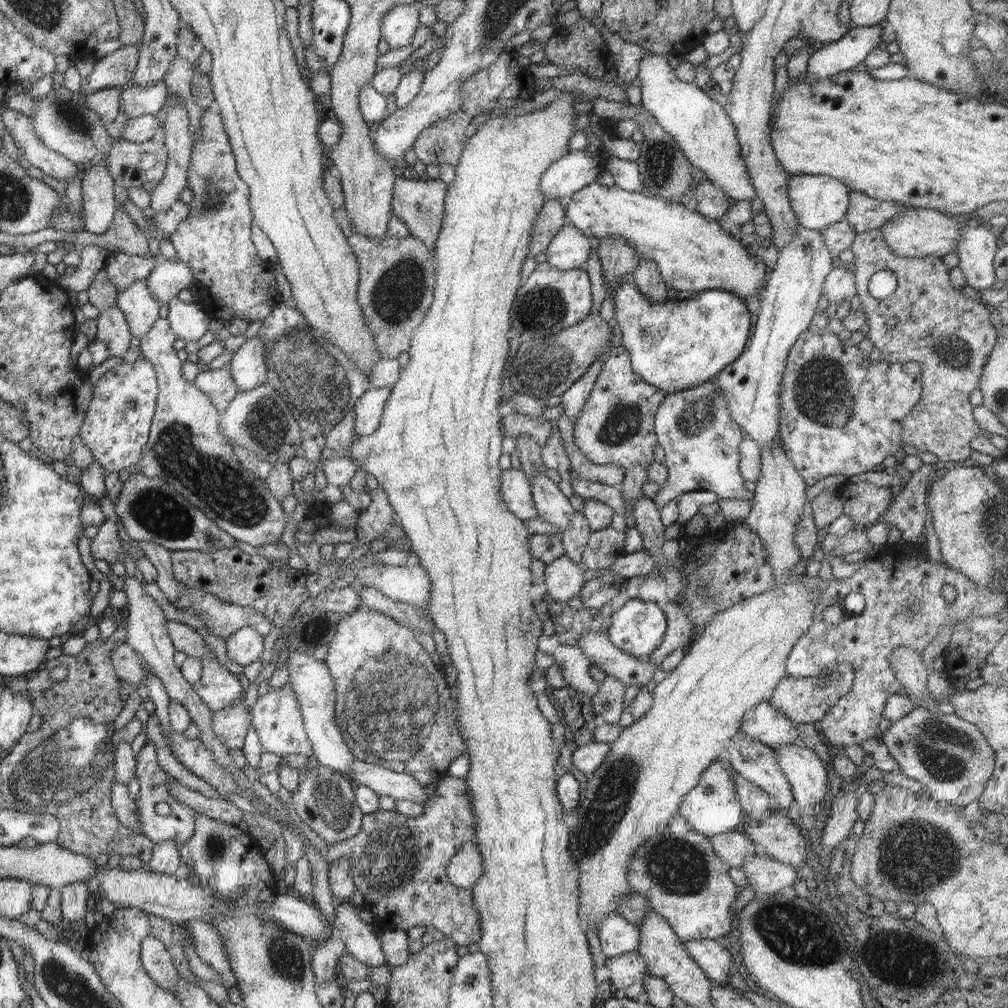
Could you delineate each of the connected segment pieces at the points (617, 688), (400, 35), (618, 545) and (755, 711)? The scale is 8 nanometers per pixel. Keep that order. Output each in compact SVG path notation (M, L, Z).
M606 675L600 681L595 695L591 697L591 705L596 714L603 716L606 724L621 724L624 710L624 691L627 686L617 678Z
M396 6L382 18L382 37L392 49L409 46L419 26L418 6Z
M611 527L592 531L582 556L584 568L588 570L607 570L615 560L624 555L626 535Z
M769 700L754 705L743 717L740 733L766 746L776 748L788 743L802 743L798 736L798 724L792 723L783 712L774 708Z

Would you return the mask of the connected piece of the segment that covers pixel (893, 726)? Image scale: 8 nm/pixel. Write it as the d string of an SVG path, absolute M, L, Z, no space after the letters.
M915 706L913 711L902 719L891 722L890 727L881 734L881 743L887 747L901 772L927 787L933 800L951 803L956 807L974 807L994 770L995 752L979 728L963 718L939 713L938 710L929 711L924 707Z

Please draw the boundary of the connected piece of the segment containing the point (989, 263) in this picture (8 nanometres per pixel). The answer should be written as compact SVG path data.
M968 221L959 232L955 252L958 254L966 285L989 294L989 287L996 283L994 258L1001 245L1000 237L983 223Z

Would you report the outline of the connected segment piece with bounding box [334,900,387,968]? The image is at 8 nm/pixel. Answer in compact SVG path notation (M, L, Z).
M350 900L338 902L336 910L336 920L334 920L334 931L337 938L341 939L346 946L346 951L358 962L362 962L368 968L386 965L386 958L380 945L379 936L373 932L372 924L362 920L359 908Z

